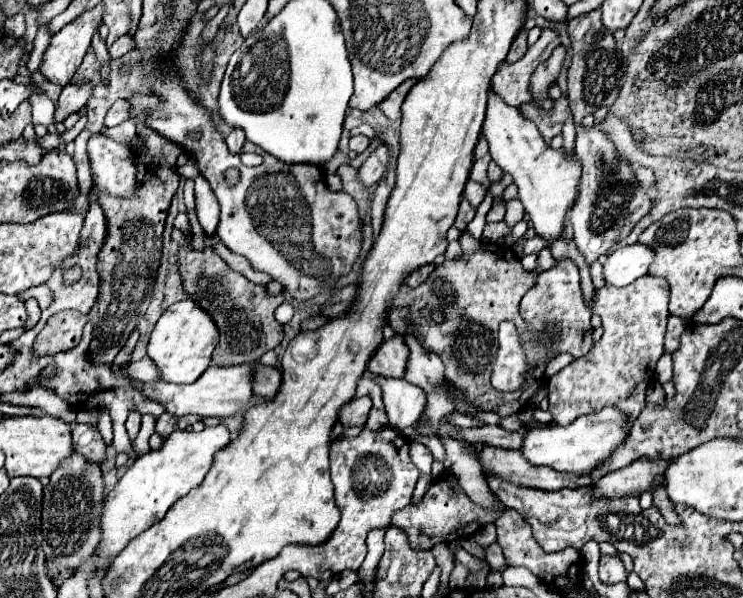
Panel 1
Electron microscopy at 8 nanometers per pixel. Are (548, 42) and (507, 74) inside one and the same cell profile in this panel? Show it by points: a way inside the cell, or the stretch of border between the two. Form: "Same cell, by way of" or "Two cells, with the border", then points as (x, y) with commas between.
Same cell, by way of (539, 48), (513, 69)

